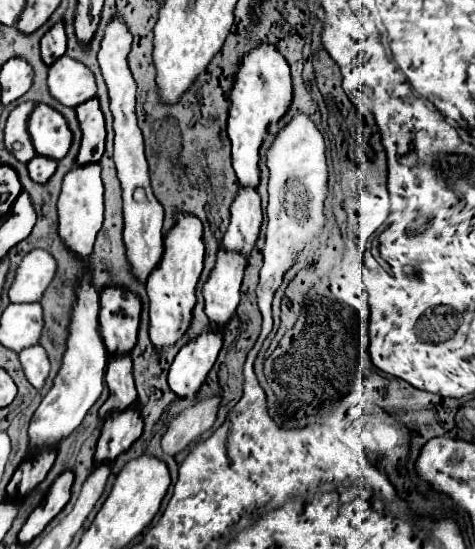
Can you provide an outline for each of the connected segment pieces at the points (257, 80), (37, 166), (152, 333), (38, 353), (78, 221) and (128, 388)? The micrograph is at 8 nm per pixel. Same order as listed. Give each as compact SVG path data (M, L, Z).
M259 46L249 56L243 58L241 68L237 72L237 78L235 78L233 92L231 92L231 112L229 112L229 120L227 120L227 134L229 134L231 144L233 144L233 168L235 168L235 174L237 174L241 186L253 188L253 190L259 188L259 174L261 174L259 172L259 150L265 142L269 126L273 122L279 122L287 114L291 100L293 100L291 68L289 68L287 60L277 52L277 48Z
M35 156L27 166L29 166L29 176L33 176L35 182L43 184L57 170L57 160L49 160L47 156Z
M177 216L173 230L165 236L165 252L161 264L147 280L149 294L149 338L157 352L171 348L189 330L193 320L193 308L197 304L195 288L203 272L203 224L197 216Z
M35 344L35 346L29 346L29 348L21 350L19 352L19 362L23 366L23 372L25 372L27 380L37 390L41 390L45 380L47 380L47 376L49 376L49 370L51 370L51 364L49 364L45 348L41 348L41 344Z
M97 162L77 166L69 170L63 178L63 190L59 196L59 234L69 244L71 252L77 252L77 256L87 258L95 236L103 224L103 180L101 180L101 166Z
M111 356L105 372L105 382L109 386L109 398L99 410L101 420L105 420L111 412L123 412L137 402L137 388L131 374L131 358Z

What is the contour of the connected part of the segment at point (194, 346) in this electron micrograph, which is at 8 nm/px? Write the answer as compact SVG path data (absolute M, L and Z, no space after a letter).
M221 332L201 334L191 340L181 352L175 356L169 368L169 386L179 398L195 398L201 390L207 374L217 362L217 354L221 350Z

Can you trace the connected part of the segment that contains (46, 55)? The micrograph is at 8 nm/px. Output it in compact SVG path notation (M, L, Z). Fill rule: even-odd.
M57 22L43 38L41 38L41 56L47 66L51 66L57 58L61 58L67 50L67 34L65 24Z

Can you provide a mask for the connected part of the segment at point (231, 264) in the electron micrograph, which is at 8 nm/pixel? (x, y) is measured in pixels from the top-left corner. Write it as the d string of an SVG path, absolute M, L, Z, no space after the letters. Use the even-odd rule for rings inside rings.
M219 250L217 264L203 286L205 314L213 326L225 326L241 302L241 282L243 282L245 260L233 252Z

